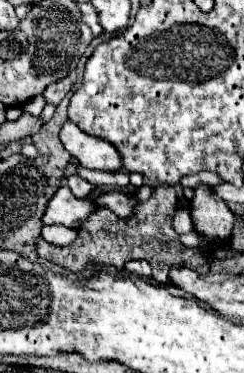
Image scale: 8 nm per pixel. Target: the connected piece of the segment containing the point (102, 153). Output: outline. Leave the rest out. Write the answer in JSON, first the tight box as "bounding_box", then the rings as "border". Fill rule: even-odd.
{"bounding_box":[60,122,122,172],"border":[[[66,122],[62,126],[60,140],[64,148],[86,168],[104,172],[118,172],[122,168],[122,160],[110,142],[88,136],[74,122]]]}

